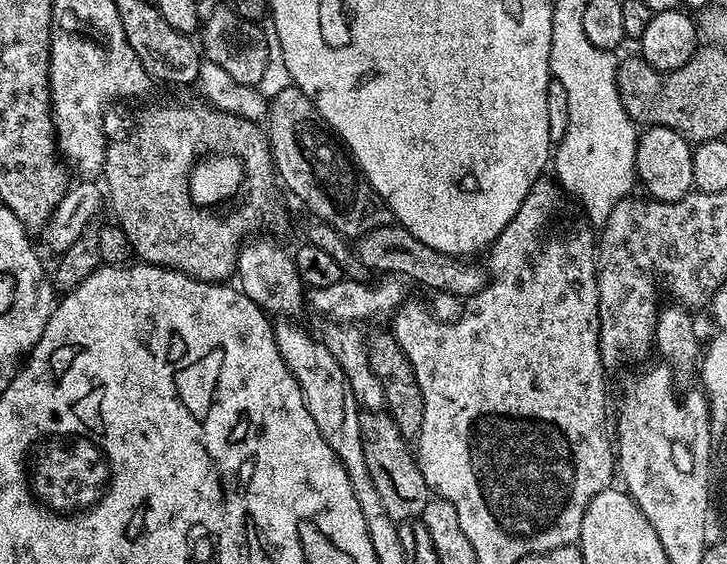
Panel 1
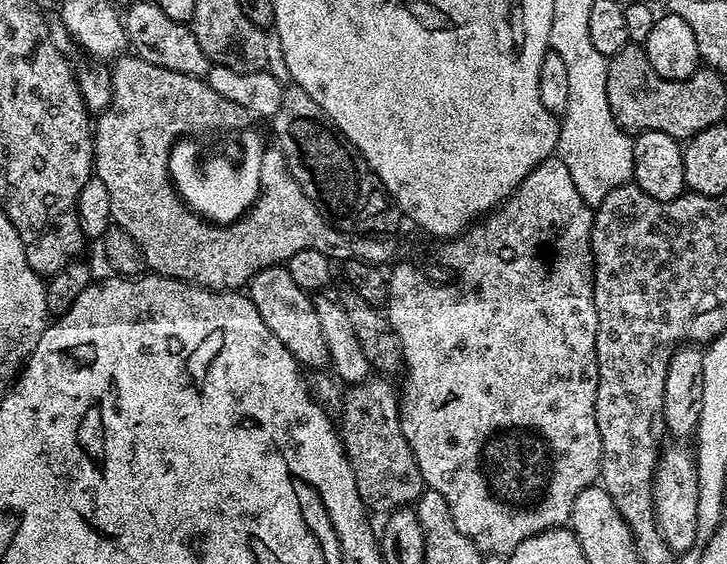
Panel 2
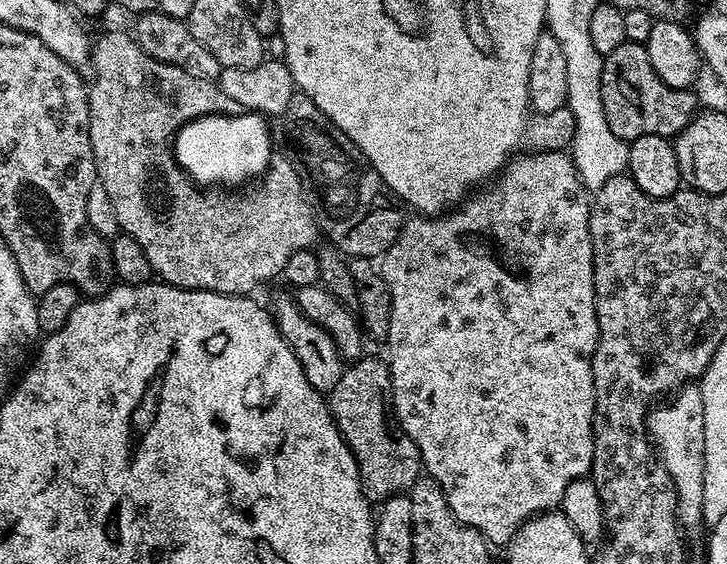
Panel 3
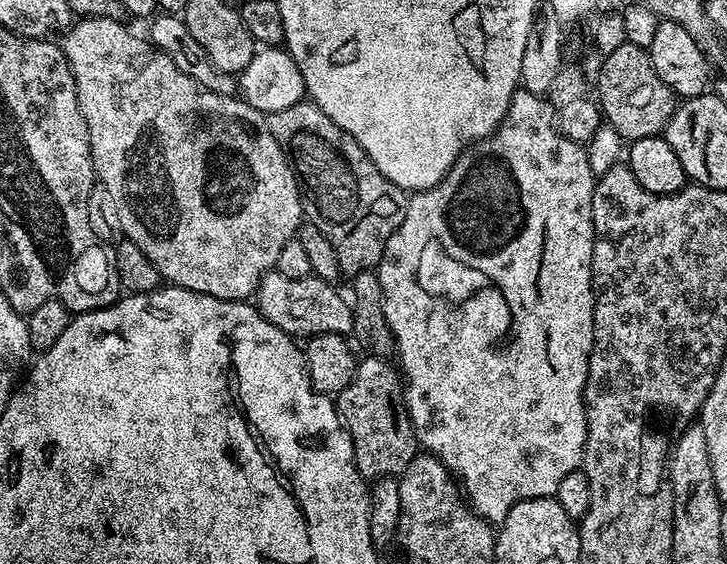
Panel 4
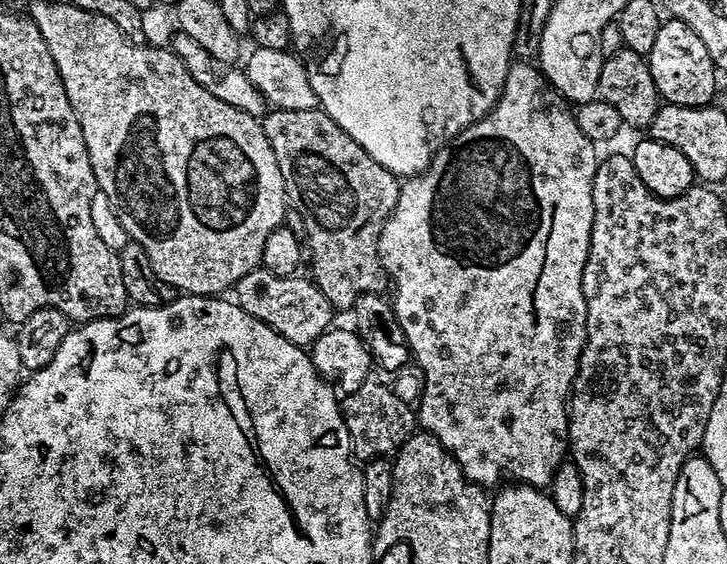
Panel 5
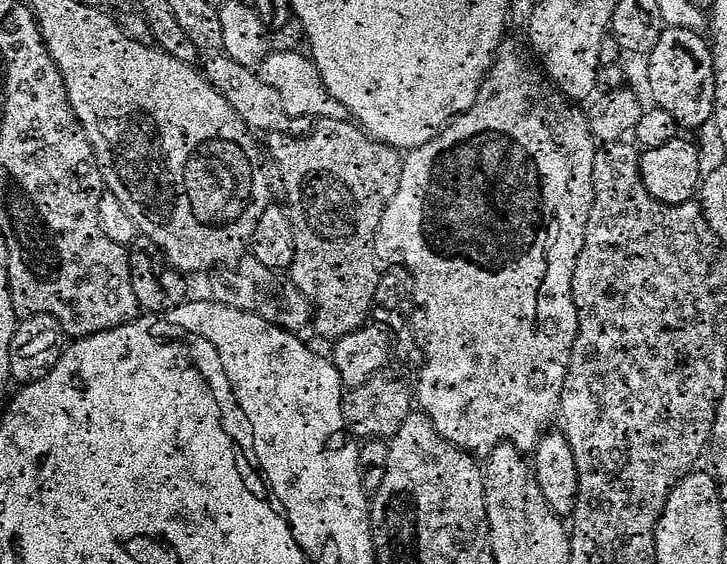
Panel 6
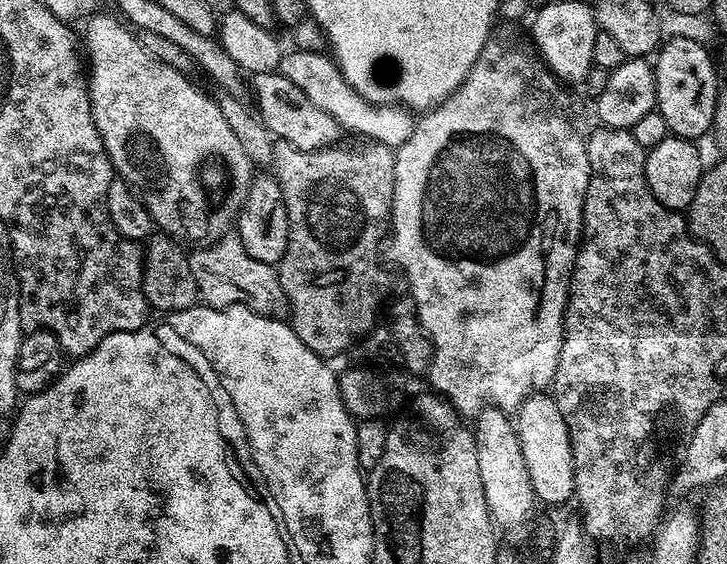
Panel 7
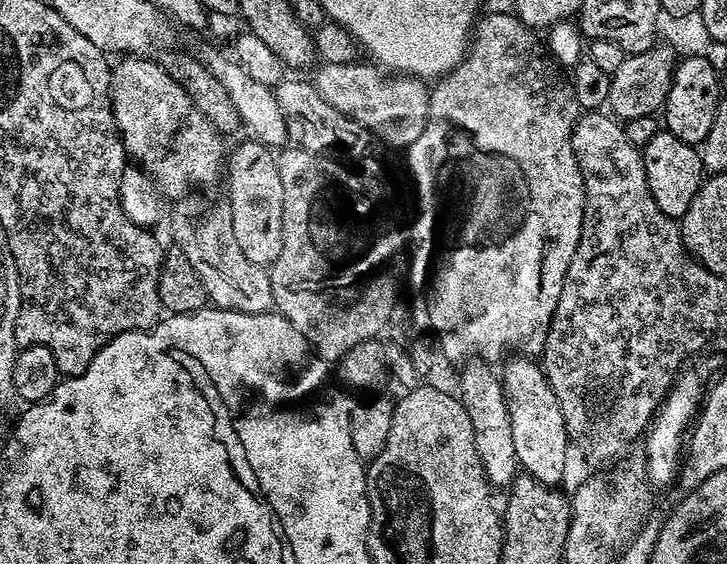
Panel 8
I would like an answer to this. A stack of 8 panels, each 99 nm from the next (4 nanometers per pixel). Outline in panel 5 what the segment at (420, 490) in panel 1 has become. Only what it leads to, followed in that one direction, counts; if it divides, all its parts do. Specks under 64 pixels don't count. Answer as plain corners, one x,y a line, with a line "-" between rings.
373,374
358,386
358,390
347,393
340,405
346,430
352,435
352,447
361,461
391,457
414,434
418,416
412,408
388,385
389,377

